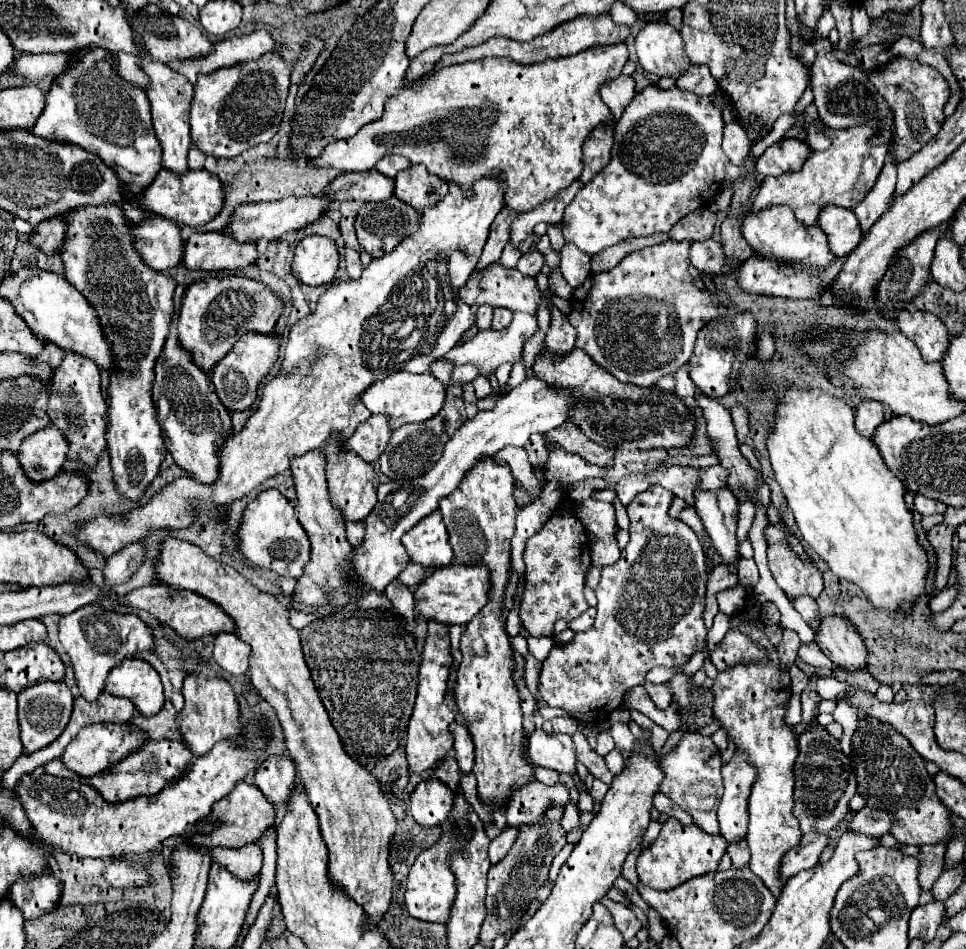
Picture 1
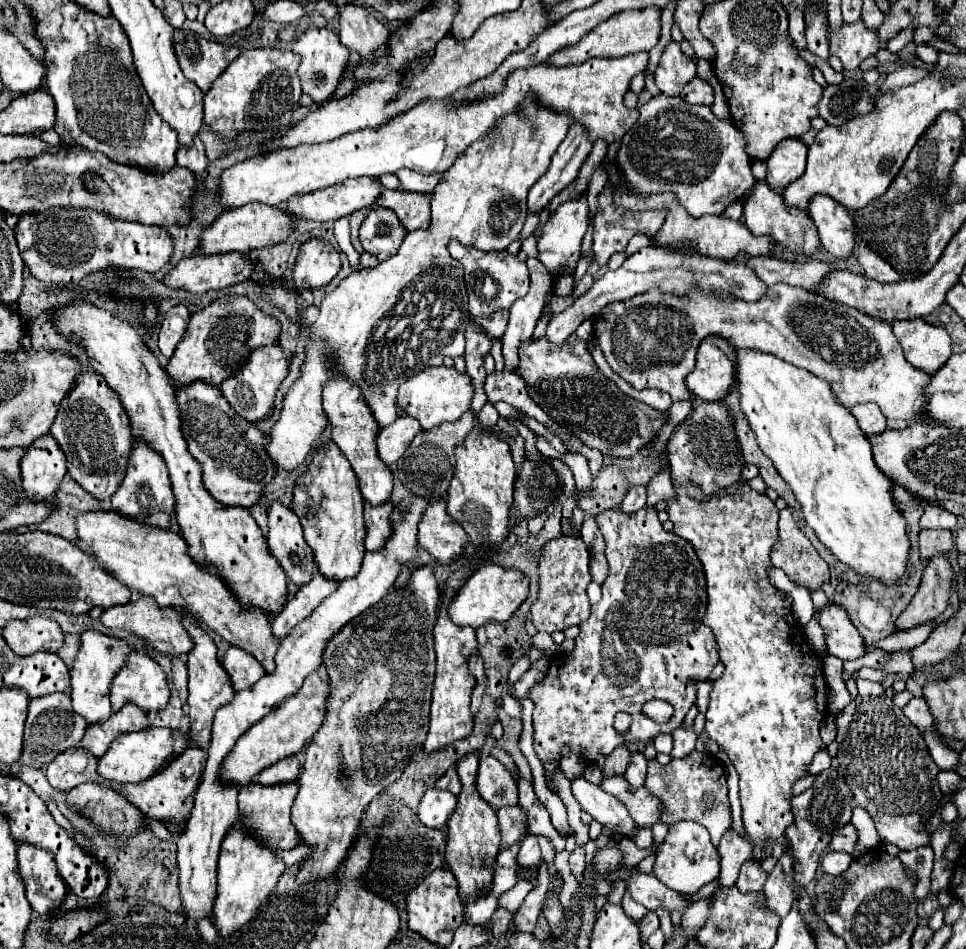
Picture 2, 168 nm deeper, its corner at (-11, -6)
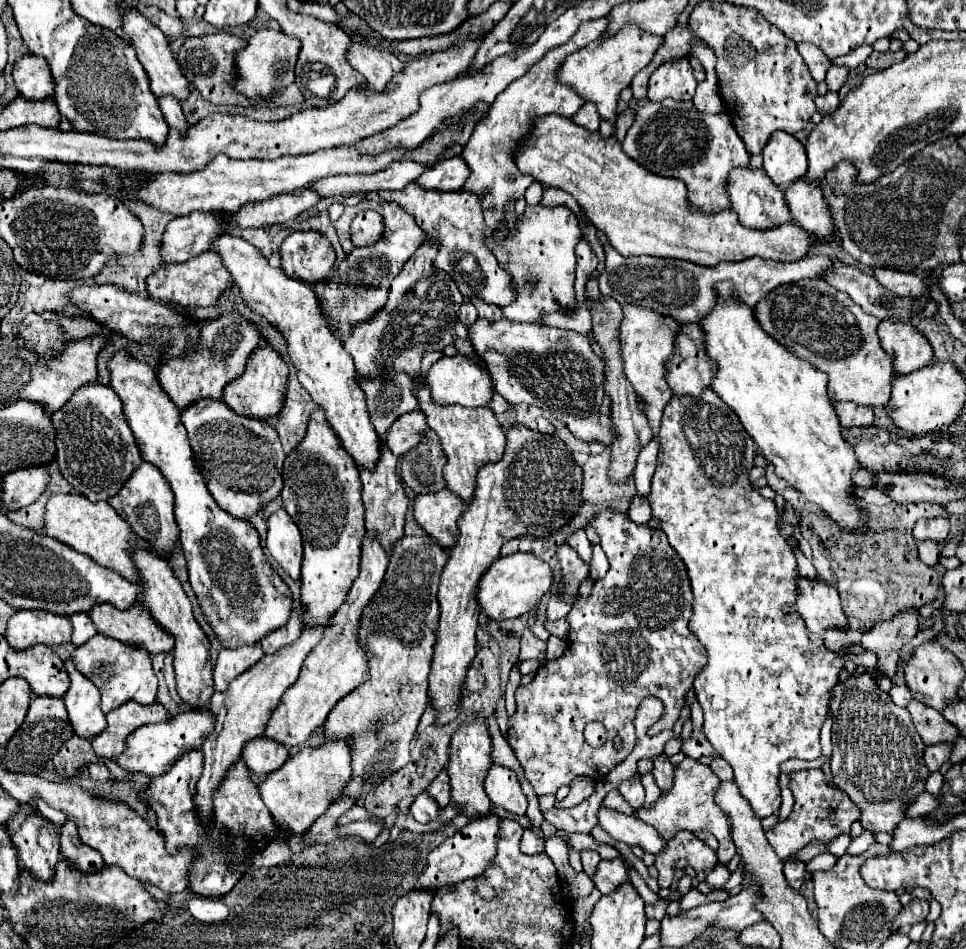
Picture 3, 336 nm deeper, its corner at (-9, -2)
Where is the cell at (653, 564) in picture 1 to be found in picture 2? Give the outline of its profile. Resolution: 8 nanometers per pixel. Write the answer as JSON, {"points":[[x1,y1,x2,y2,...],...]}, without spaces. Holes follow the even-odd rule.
{"points":[[643,506,633,516,625,516,617,508,605,510,595,516,595,520,607,540,605,556,609,562,609,576,601,586,603,598,591,606,589,620,579,626,581,632,575,638,573,652,553,656,547,676,529,694,535,704,533,746,545,770,551,770,551,762,559,760,563,744,569,744,573,752,593,762,599,752,611,754,613,748,623,746,625,742,649,742,657,734,669,734,683,722,687,710,695,704,693,680,707,680,719,662,713,630,703,624,707,612,707,582,695,548,675,532,663,530,655,506],[655,698,673,706,675,712,667,722,655,722,643,714,643,704],[617,712,627,712,633,718,633,724,625,734,619,734,613,728]]}

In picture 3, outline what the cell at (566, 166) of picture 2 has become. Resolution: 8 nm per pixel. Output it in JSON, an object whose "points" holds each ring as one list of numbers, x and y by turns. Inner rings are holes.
{"points":[[585,102,585,106,571,118,575,124,583,126,583,128,589,128,589,130,599,130,599,122,601,122,601,116,597,112,597,106,595,102]]}

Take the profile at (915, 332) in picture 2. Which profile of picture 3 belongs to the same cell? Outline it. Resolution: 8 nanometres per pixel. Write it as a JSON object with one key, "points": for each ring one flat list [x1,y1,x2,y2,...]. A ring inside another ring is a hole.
{"points":[[881,322,877,326,877,336,883,350,893,360,895,374,911,374,929,364,933,358,933,348,911,324]]}

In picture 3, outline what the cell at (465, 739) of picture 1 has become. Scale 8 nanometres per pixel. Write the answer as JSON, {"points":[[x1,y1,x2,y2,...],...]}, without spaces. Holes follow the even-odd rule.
{"points":[[493,764,485,778,485,792,493,804,503,806,517,816,527,812,527,798,521,792,517,776,509,768]]}

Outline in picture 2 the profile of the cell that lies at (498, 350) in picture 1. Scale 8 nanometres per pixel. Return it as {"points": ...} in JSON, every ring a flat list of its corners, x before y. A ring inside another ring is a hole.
{"points":[[641,248,635,254,631,254,623,262,621,268,617,268,615,272,609,270,601,278,597,278,595,284,585,294,581,294,567,310,553,314,549,324,547,324,545,338,553,344,563,344,567,340,567,336,573,334,575,328,585,318,593,318,609,302,633,298,635,294,639,294,639,290,645,292,645,290,659,286,663,292,685,294,687,288,693,284,697,284,703,290,713,292,717,296,719,294,731,294,731,296,743,298,747,302,755,302,767,292,767,284,761,282,755,276,755,272,751,272,751,268,747,268,747,266,733,266,733,264,727,264,725,260,715,260,715,258,707,258,707,256,681,256,681,254,663,252,659,248]]}

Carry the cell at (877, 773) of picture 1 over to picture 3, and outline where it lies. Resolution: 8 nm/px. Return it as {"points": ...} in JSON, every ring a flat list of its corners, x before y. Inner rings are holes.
{"points":[[851,674,843,682,837,682,831,690,829,710,833,714,833,754,831,754,831,772,833,772,833,784,843,790,851,802,861,810,861,826,871,832,887,832,891,834,895,826,905,818,907,804,925,792,925,778,929,776,929,770,925,770,923,752,925,744,921,736,915,732,915,726,911,724,911,718,907,716,907,710,901,706,895,706,887,692,881,692,871,678,871,674]]}

